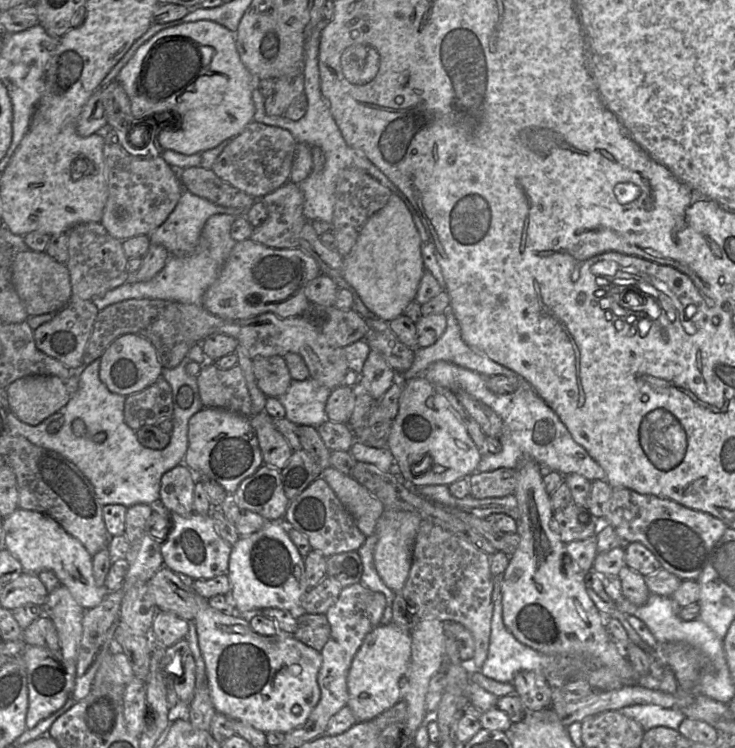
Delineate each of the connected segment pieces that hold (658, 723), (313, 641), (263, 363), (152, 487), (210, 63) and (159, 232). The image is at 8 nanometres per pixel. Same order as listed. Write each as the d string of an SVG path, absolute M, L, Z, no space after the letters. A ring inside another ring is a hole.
M654 704L631 705L618 711L637 721L645 732L655 727L678 730L682 721L687 718L679 709L668 709Z
M297 612L297 629L293 636L303 644L321 651L330 637L330 624L325 614Z
M257 356L252 360L252 367L257 386L267 397L285 394L293 381L283 356Z
M186 355L175 368L162 368L161 371L161 377L164 378L171 387L173 400L173 429L170 433L170 442L164 449L150 449L138 441L136 431L130 428L124 420L124 403L126 396L111 392L100 379L100 359L85 366L80 376L79 387L77 391L71 395L68 403L58 412L47 417L40 424L31 426L21 421L12 410L8 412L7 420L10 434L12 436L22 436L34 445L54 450L72 461L89 479L94 487L99 503L102 506L119 504L129 508L135 504L150 505L160 498L160 484L163 474L178 465L184 464L184 458L188 448L187 434L189 420L196 412L203 408L199 395L197 376L190 375L186 371L186 365L189 362L190 360ZM61 417L64 419L61 429L55 434L48 433L47 426L52 421L59 420ZM76 419L81 419L85 423L86 432L83 436L76 436L72 432L72 423ZM98 432L106 433L106 439L102 443L96 443L92 440L92 436Z
M210 20L188 22L160 31L137 49L115 80L126 91L134 118L143 122L141 127L153 130L157 121L155 135L160 146L185 155L212 149L241 133L253 121L252 91L259 81L242 63L235 33Z
M183 188L180 199L168 218L149 235L151 245L163 245L170 254L192 253L199 242L202 228L214 214L239 217L240 210L217 205Z

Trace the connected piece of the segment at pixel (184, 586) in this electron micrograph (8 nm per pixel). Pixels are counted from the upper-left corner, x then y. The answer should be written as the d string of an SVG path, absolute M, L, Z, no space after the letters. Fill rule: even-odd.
M163 566L146 585L158 610L174 613L186 621L191 621L197 613L196 592L191 587L194 580L182 577Z

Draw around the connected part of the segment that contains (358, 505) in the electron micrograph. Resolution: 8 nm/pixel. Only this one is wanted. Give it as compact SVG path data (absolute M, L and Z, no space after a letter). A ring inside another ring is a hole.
M333 467L322 471L322 478L352 514L360 531L366 537L373 535L376 524L385 510L381 501L350 475Z

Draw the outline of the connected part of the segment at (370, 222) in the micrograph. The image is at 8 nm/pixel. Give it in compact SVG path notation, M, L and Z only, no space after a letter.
M392 193L387 204L367 220L360 232L356 244L350 253L343 257L342 276L357 291L361 300L369 310L375 313L378 318L390 322L400 315L403 315L408 304L415 300L424 272L425 266L421 253L421 239L419 233L404 202L396 194Z

